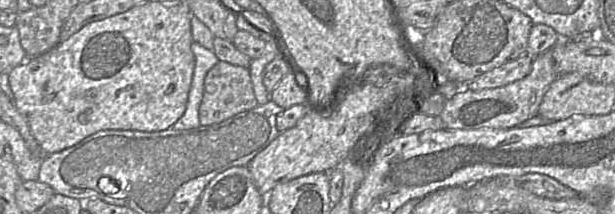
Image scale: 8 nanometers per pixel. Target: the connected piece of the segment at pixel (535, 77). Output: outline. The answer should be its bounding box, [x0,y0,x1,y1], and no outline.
[440,49,558,130]

